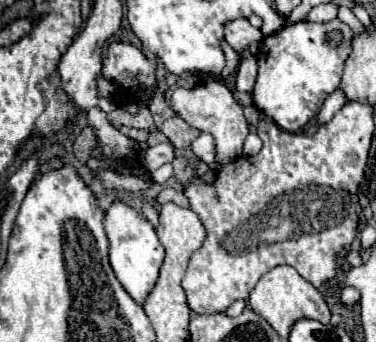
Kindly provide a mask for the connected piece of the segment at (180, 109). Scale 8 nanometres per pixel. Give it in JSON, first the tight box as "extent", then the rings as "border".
{"extent":[169,79,249,171],"border":[[[209,79],[192,89],[177,87],[173,91],[173,95],[171,95],[169,105],[175,111],[175,115],[179,115],[191,127],[213,135],[215,147],[217,147],[217,153],[215,153],[217,169],[215,171],[223,169],[225,165],[229,165],[233,159],[237,159],[241,155],[243,141],[249,135],[249,125],[247,125],[247,121],[243,117],[243,107],[233,99],[233,93],[220,80]]]}

